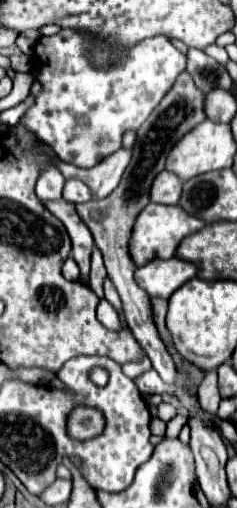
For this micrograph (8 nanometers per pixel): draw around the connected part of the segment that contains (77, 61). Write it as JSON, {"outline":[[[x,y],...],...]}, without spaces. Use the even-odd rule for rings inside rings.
{"outline":[[[60,31],[36,43],[32,71],[36,71],[36,81],[42,89],[20,121],[38,141],[50,145],[62,161],[76,167],[98,165],[116,153],[122,147],[122,135],[140,129],[162,97],[172,89],[176,77],[186,69],[186,55],[162,35],[134,45],[130,49],[130,63],[96,69],[86,59],[84,37],[88,35]]]}

